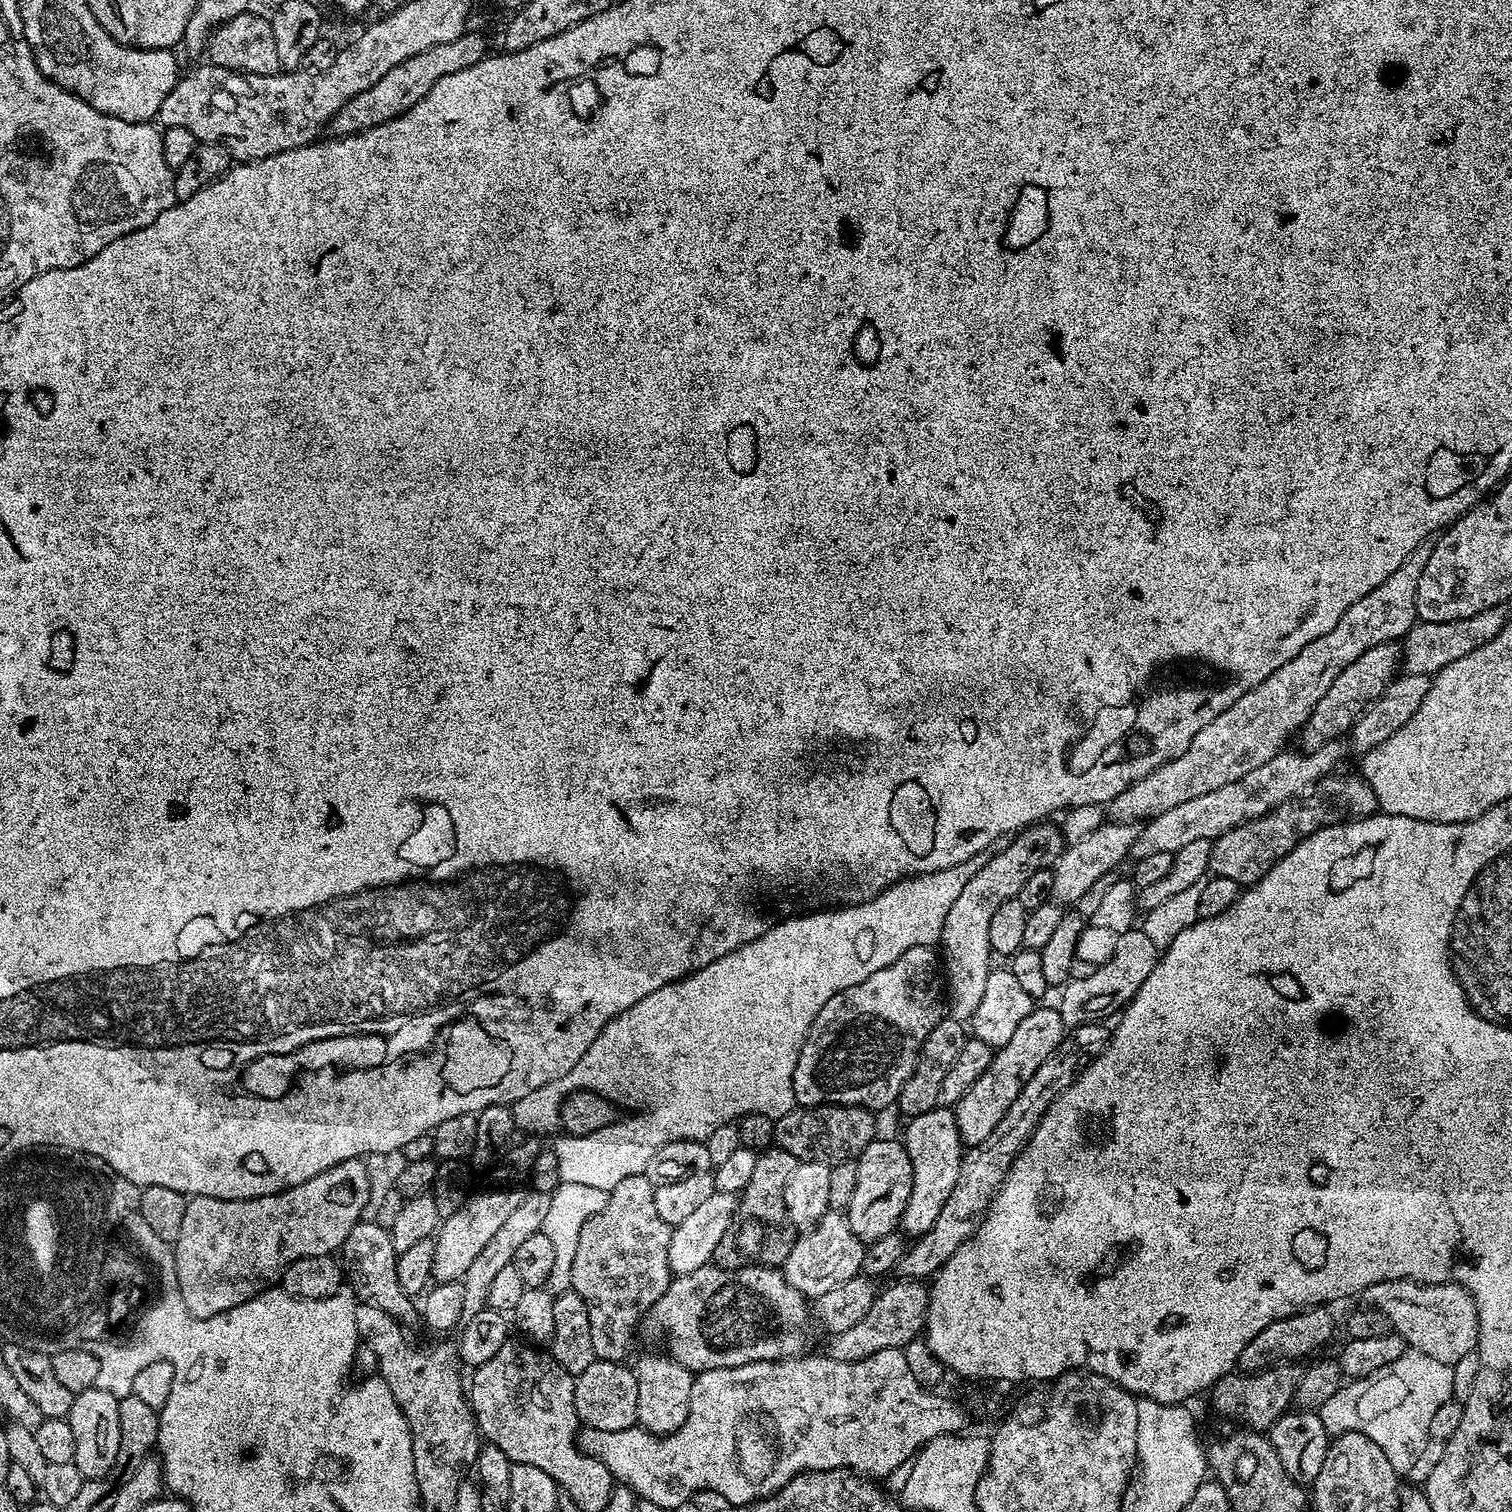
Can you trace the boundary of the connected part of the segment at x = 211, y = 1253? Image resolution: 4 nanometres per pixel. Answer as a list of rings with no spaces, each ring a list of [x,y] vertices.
[[[363,1159],[338,1162],[338,1166],[330,1166],[330,1170],[326,1170],[322,1174],[314,1174],[314,1178],[310,1178],[298,1186],[287,1188],[284,1192],[270,1194],[262,1198],[223,1200],[222,1198],[206,1198],[205,1196],[191,1197],[186,1206],[186,1215],[182,1217],[182,1231],[179,1232],[174,1245],[176,1254],[176,1277],[178,1278],[178,1286],[180,1287],[182,1302],[186,1306],[186,1310],[192,1316],[208,1320],[212,1316],[222,1314],[226,1310],[230,1310],[242,1302],[256,1299],[258,1293],[264,1291],[264,1289],[269,1286],[275,1285],[277,1281],[283,1277],[286,1269],[298,1258],[306,1258],[307,1256],[327,1256],[335,1253],[346,1242],[346,1234],[350,1234],[350,1230],[354,1230],[354,1226],[365,1215],[364,1207],[369,1207],[371,1198],[370,1174],[366,1174],[366,1163]]]

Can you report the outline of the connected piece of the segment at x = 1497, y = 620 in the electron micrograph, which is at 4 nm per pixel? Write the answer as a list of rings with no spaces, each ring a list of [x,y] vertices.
[[[1508,604],[1490,606],[1470,618],[1462,618],[1454,622],[1417,622],[1412,625],[1407,636],[1402,640],[1402,668],[1409,676],[1433,677],[1450,662],[1458,662],[1458,658],[1466,658],[1472,650],[1478,650],[1478,646],[1486,646],[1502,626],[1510,618]]]

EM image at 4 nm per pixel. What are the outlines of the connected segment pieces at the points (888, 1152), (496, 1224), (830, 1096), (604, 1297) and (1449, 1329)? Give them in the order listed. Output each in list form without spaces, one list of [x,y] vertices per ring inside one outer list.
[[[877,1138],[862,1150],[855,1161],[858,1182],[854,1182],[854,1196],[846,1209],[850,1230],[858,1239],[871,1242],[895,1233],[900,1227],[903,1210],[911,1190],[911,1162],[899,1139]]]
[[[496,1184],[493,1188],[484,1188],[473,1191],[467,1202],[462,1206],[462,1210],[454,1210],[454,1214],[443,1217],[442,1223],[439,1225],[438,1231],[435,1233],[434,1239],[434,1268],[432,1270],[432,1280],[445,1284],[446,1282],[463,1281],[466,1270],[470,1270],[470,1266],[474,1262],[474,1258],[478,1258],[478,1254],[482,1254],[484,1249],[490,1242],[490,1238],[494,1238],[495,1232],[504,1225],[506,1218],[513,1213],[514,1208],[518,1206],[522,1197],[521,1190],[516,1188],[503,1188],[502,1185]]]
[[[926,946],[906,950],[902,958],[878,970],[878,974],[870,974],[866,982],[858,982],[858,986],[834,994],[834,998],[818,1010],[818,1018],[814,1018],[808,1041],[798,1056],[798,1066],[792,1075],[797,1105],[818,1108],[822,1104],[856,1104],[869,1110],[888,1108],[891,1104],[893,1107],[899,1101],[902,1086],[906,1086],[910,1074],[916,1069],[920,1047],[926,1042],[930,1030],[945,1019],[945,997],[941,961],[937,953]]]
[[[644,1175],[622,1178],[618,1186],[608,1193],[606,1206],[594,1214],[582,1226],[582,1234],[578,1237],[578,1254],[574,1254],[574,1266],[570,1270],[572,1291],[576,1292],[590,1318],[590,1335],[597,1360],[627,1361],[628,1351],[632,1348],[632,1335],[636,1332],[636,1324],[643,1321],[648,1311],[666,1294],[668,1285],[674,1279],[670,1266],[670,1238],[673,1225],[662,1222],[658,1210],[654,1207],[654,1188]]]
[[[1387,1280],[1377,1284],[1369,1284],[1362,1293],[1367,1307],[1377,1308],[1392,1324],[1392,1331],[1404,1339],[1409,1349],[1430,1354],[1430,1358],[1438,1358],[1438,1362],[1454,1365],[1458,1358],[1477,1351],[1480,1342],[1480,1309],[1474,1306],[1472,1293],[1464,1289],[1462,1284],[1419,1284],[1413,1280]]]

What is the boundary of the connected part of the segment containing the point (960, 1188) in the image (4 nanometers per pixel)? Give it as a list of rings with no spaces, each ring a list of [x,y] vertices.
[[[1100,1022],[1075,1025],[1065,1035],[1064,1041],[1050,1054],[1050,1058],[1046,1058],[1046,1062],[1042,1062],[1042,1066],[1034,1070],[1026,1086],[1022,1086],[1018,1098],[1010,1102],[1010,1110],[1002,1114],[1002,1122],[998,1122],[998,1126],[994,1126],[994,1131],[986,1137],[986,1142],[978,1142],[965,1151],[956,1183],[934,1224],[928,1232],[913,1241],[914,1246],[911,1245],[905,1251],[897,1264],[897,1273],[903,1279],[926,1280],[933,1277],[958,1250],[958,1246],[967,1243],[969,1237],[975,1235],[993,1197],[1000,1189],[1000,1184],[1007,1179],[1017,1156],[1023,1153],[1024,1145],[1039,1129],[1040,1120],[1047,1116],[1048,1109],[1077,1083],[1078,1073],[1081,1071],[1080,1063],[1088,1055],[1092,1055],[1092,1058],[1099,1057],[1108,1047],[1110,1032],[1107,1027],[1104,1029],[1104,1026]]]

